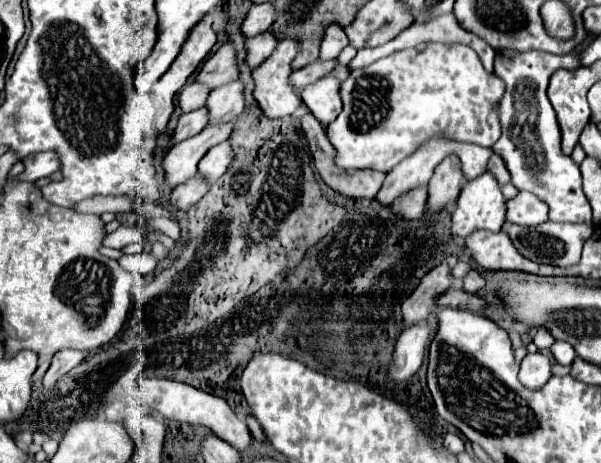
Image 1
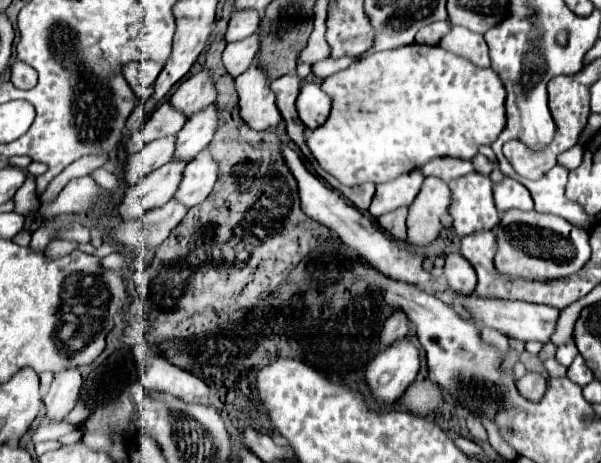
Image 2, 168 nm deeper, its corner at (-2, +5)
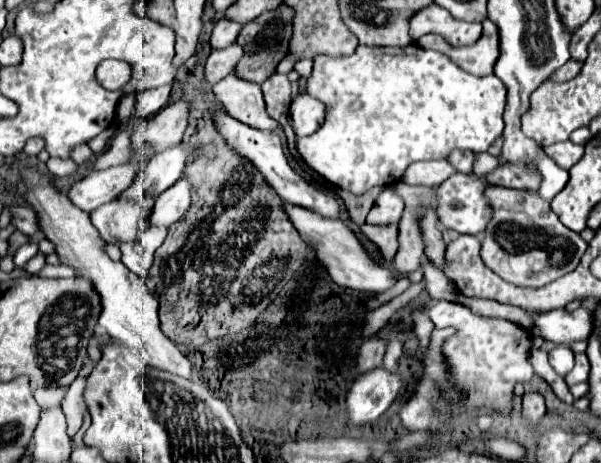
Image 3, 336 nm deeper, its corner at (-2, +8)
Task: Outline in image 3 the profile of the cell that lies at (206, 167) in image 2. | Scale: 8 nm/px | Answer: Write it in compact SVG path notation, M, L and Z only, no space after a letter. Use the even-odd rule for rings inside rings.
M187 176L179 178L171 188L157 196L153 214L149 216L149 224L171 226L173 222L177 222L191 206L191 194L193 194L191 180Z

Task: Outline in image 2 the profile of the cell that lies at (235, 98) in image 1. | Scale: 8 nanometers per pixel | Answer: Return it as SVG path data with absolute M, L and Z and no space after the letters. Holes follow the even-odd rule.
M213 103L207 109L193 115L183 125L183 129L175 135L173 157L185 159L185 163L195 159L197 153L211 143L211 139L215 135L215 127L217 127L217 105Z

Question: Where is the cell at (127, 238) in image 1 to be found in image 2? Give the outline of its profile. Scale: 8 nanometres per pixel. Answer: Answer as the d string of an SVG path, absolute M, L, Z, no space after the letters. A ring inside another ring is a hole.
M51 241L45 249L47 257L49 259L59 259L59 257L65 257L69 255L69 251L73 251L77 247L77 243L69 243L69 241Z

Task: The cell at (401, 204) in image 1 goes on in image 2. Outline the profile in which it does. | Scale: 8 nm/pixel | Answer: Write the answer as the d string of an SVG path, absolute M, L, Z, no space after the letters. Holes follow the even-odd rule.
M407 207L377 217L377 225L379 225L381 229L389 231L389 235L393 235L393 239L397 239L397 241L405 241L405 235L407 235L405 217L407 217Z

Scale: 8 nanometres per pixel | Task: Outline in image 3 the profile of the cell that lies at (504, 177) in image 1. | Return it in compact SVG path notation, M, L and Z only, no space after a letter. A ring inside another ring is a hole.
M453 152L453 156L449 156L449 162L465 174L473 172L473 162L475 162L475 154L473 152Z

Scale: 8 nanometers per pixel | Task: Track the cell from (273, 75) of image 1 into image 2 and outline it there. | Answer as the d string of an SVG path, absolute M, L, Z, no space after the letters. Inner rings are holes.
M251 65L235 81L239 95L241 119L255 131L265 131L281 123L281 113L275 105L275 95L269 87L265 69Z

